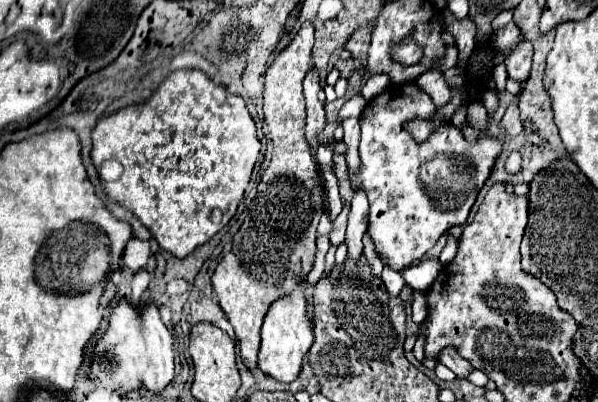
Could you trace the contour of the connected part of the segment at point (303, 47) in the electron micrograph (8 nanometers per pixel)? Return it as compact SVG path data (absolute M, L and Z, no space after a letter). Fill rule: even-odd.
M307 21L303 23L301 31L295 35L289 47L285 47L275 61L269 65L265 73L265 123L269 129L269 137L273 141L273 157L269 169L263 173L261 183L257 187L257 195L249 205L249 213L233 237L233 249L221 259L213 273L213 291L219 297L219 305L225 311L225 317L235 329L235 337L239 343L239 357L247 369L257 367L257 353L259 353L259 329L263 323L269 305L285 295L289 295L303 277L313 269L315 261L315 239L317 239L317 225L321 215L325 213L323 203L323 185L317 175L315 159L311 157L309 143L305 141L305 99L303 99L303 77L311 69L311 49L313 49L313 25Z

